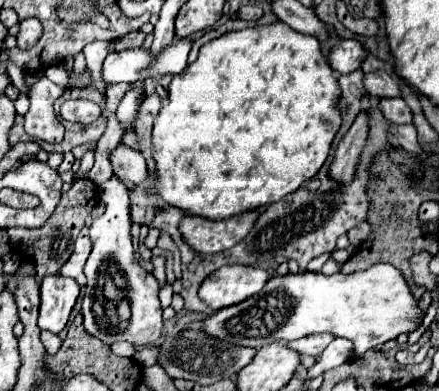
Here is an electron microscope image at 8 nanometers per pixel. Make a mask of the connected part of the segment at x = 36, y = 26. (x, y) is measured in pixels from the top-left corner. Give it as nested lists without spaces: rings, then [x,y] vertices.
[[[24,19],[20,21],[20,31],[18,31],[18,47],[28,49],[32,47],[38,39],[42,37],[42,23],[38,19]]]

